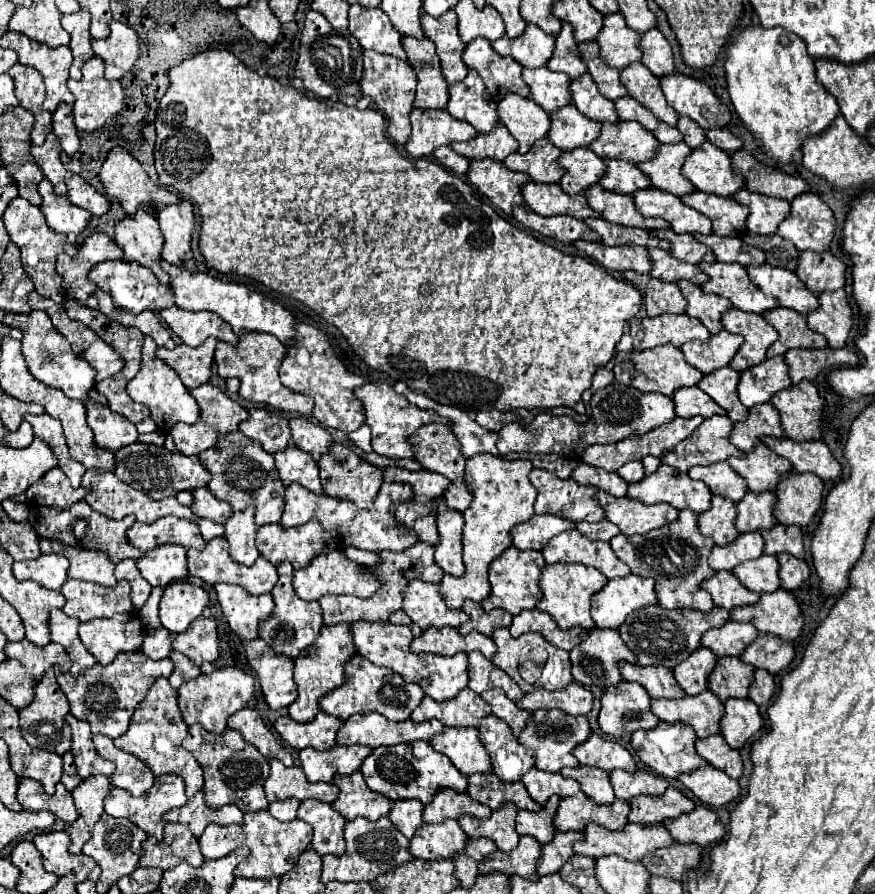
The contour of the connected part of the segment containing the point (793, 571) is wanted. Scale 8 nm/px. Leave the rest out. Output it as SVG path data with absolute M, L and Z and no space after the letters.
M779 554L779 578L781 578L781 588L785 590L799 590L807 580L809 580L809 566L805 560L789 556L789 554Z

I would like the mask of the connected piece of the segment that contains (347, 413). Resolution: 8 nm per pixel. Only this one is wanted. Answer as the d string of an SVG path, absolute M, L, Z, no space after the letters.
M297 324L297 342L293 346L287 346L287 356L283 358L279 376L281 382L285 382L285 386L289 386L291 390L313 396L313 418L319 424L327 424L343 432L353 432L363 426L365 410L361 400L357 400L353 392L367 380L347 370L347 366L337 358L329 338L319 328L309 324Z

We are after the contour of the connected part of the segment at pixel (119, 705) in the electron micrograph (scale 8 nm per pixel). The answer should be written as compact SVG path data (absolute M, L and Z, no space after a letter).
M121 652L109 666L93 666L79 676L59 674L57 682L71 704L71 714L75 718L81 718L89 722L93 734L103 734L109 738L117 738L125 734L129 728L129 720L133 716L133 710L139 702L143 702L147 690L153 686L153 682L161 676L169 678L173 672L173 662L169 658L163 660L151 660L143 652Z

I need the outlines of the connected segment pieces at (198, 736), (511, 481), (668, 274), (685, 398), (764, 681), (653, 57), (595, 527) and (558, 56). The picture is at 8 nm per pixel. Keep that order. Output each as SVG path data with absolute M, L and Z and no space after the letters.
M195 726L195 728L189 728L189 734L183 746L195 756L195 760L205 772L203 792L209 808L235 804L243 812L257 812L269 806L263 792L265 778L269 776L269 760L261 756L261 752L255 750L255 746L247 744L239 732L227 730L215 736L215 734L207 734L201 726Z
M477 454L467 460L465 466L465 484L473 492L471 506L463 512L465 516L465 530L463 530L463 560L467 572L461 578L455 576L443 576L439 584L439 592L445 598L449 608L459 610L463 606L463 600L481 602L485 596L491 594L491 586L487 580L489 564L511 546L511 528L517 524L527 522L535 512L535 488L529 482L531 472L529 460L505 460L503 456L491 456L491 454Z
M661 248L649 250L649 256L651 256L651 262L653 262L653 270L651 270L653 278L659 278L663 282L689 280L689 282L695 282L695 284L703 284L707 280L703 276L703 272L699 270L699 266L681 262L681 260L673 258L669 252L665 252Z
M699 386L677 390L677 394L673 394L673 402L677 416L681 418L693 418L697 414L703 418L711 418L715 414L725 414L725 410L719 408L705 392L701 392Z
M755 670L755 682L749 688L749 698L757 706L763 706L771 700L773 692L775 692L775 680L773 680L773 686L771 686L771 674L765 672L765 670Z
M653 28L647 34L641 36L641 50L643 50L643 64L655 74L655 76L665 76L675 72L675 60L673 60L673 50L665 36Z
M601 520L601 522L577 522L577 530L581 534L585 534L587 538L595 538L595 540L611 540L613 536L619 534L619 528L609 522L609 520Z
M563 22L561 26L561 32L557 36L557 46L551 60L547 62L547 68L565 72L569 78L579 78L581 74L587 72L587 66L579 54L577 40L573 38L573 26L569 26L567 22Z

